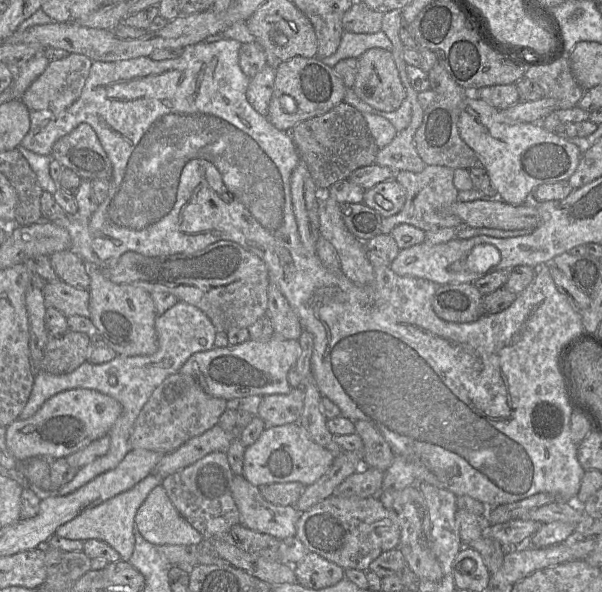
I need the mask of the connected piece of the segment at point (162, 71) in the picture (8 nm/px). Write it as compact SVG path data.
M221 39L216 42L199 42L187 46L175 59L153 60L138 57L115 62L93 61L89 76L80 97L66 110L54 114L49 110L31 110L30 129L22 139L20 146L40 155L51 156L54 143L68 135L79 124L89 124L109 157L113 174L107 197L98 205L89 218L65 215L52 222L66 229L71 237L70 250L81 257L87 265L101 270L114 267L119 258L132 251L147 257L168 256L178 253L195 253L207 246L229 240L238 243L246 250L264 261L269 272L269 281L274 282L297 314L302 330L313 335L314 347L311 359L311 372L320 394L334 402L341 411L341 416L353 422L365 420L380 431L391 446L395 455L405 457L411 464L417 483L428 483L447 489L456 496L468 495L488 508L509 504L541 492L554 493L557 501L574 502L579 492L585 470L577 458L578 446L571 439L571 414L567 404L563 383L557 369L556 358L561 346L583 330L580 313L575 310L566 297L557 289L549 265L537 269L534 280L517 295L507 309L496 314L484 314L470 323L448 322L439 318L433 309L433 297L439 288L435 282L423 278L399 276L390 266L368 253L373 266L375 278L364 286L353 283L342 272L332 272L321 262L316 253L308 251L301 242L293 211L290 179L293 170L300 161L300 156L292 141L290 132L284 132L259 114L248 102L246 90L250 82L239 65L239 49L242 43L234 39Z

